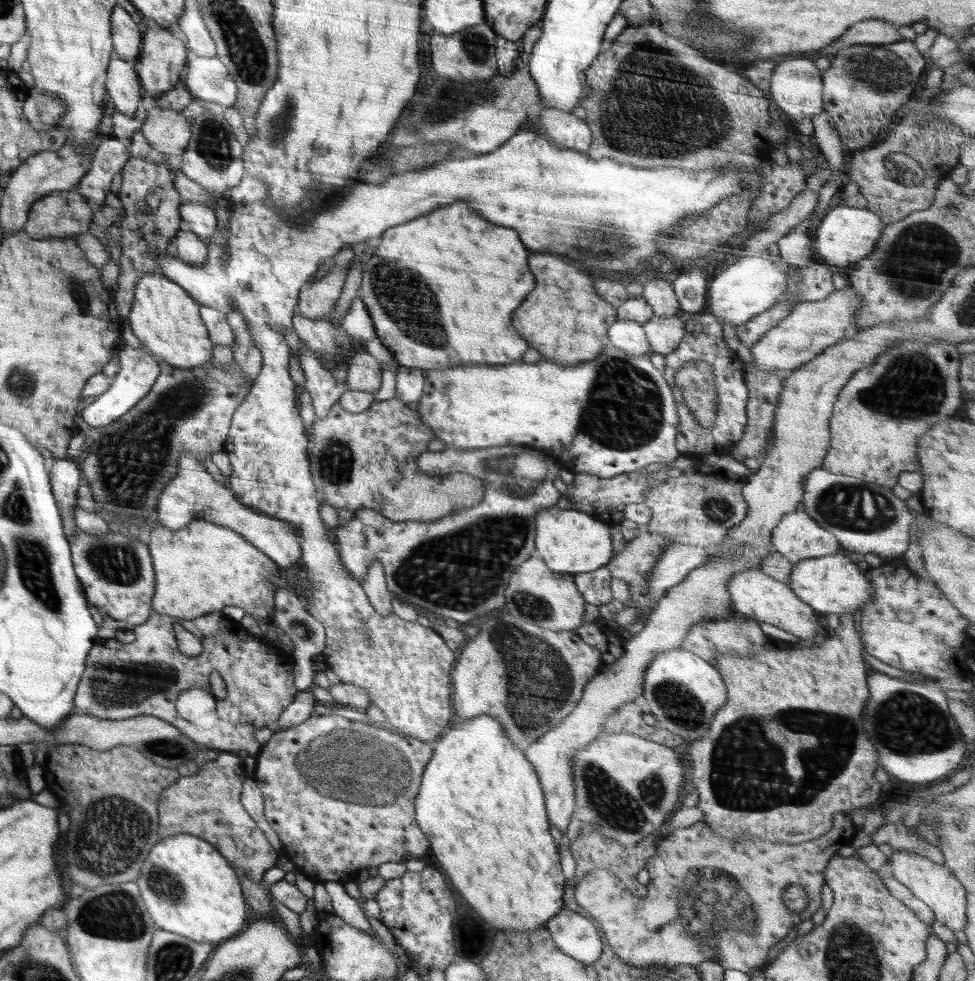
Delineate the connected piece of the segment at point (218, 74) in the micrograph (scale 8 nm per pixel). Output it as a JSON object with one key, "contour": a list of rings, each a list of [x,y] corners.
{"contour":[[[197,56],[190,63],[185,79],[187,89],[194,97],[207,104],[232,107],[236,102],[237,84],[217,56]]]}

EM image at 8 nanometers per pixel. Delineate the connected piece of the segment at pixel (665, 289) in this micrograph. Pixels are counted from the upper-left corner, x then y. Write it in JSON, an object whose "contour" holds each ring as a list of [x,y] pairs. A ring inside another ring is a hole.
{"contour":[[[656,278],[647,281],[639,293],[652,307],[653,316],[674,316],[679,310],[672,278]]]}

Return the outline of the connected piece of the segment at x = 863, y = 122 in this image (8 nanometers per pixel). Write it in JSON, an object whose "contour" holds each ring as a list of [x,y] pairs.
{"contour":[[[903,40],[898,44],[862,44],[852,46],[831,57],[831,66],[823,71],[823,110],[834,120],[836,130],[845,149],[864,150],[872,145],[880,128],[891,127],[897,121],[896,115],[903,104],[908,102],[916,90],[926,64],[924,57],[912,41]]]}

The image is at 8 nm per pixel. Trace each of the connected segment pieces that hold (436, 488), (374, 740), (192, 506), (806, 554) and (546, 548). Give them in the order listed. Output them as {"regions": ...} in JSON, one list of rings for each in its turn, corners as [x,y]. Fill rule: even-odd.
{"regions":[[[[398,398],[375,400],[368,410],[359,413],[347,411],[336,401],[324,418],[315,416],[309,436],[310,471],[316,491],[320,497],[326,498],[326,505],[334,508],[352,512],[370,509],[389,520],[401,522],[428,523],[478,504],[484,499],[484,484],[481,478],[456,472],[452,476],[435,480],[418,469],[416,460],[432,448],[429,442],[434,437],[432,429],[423,423],[419,413]]],[[[331,704],[330,707],[330,714],[313,714],[301,724],[286,728],[282,732],[274,733],[263,744],[259,754],[255,756],[256,766],[251,776],[258,785],[258,788],[260,788],[263,796],[264,816],[270,823],[270,826],[278,833],[279,839],[281,840],[283,846],[282,856],[293,862],[296,869],[300,870],[314,884],[320,884],[325,881],[345,883],[355,880],[360,870],[364,868],[377,868],[377,866],[385,862],[405,862],[408,859],[419,858],[431,848],[427,836],[421,831],[421,828],[416,822],[414,803],[421,785],[424,769],[433,755],[432,744],[412,738],[412,736],[397,735],[385,725],[375,725],[368,718],[364,710],[353,709],[342,705],[336,706],[334,704]],[[364,788],[372,788],[372,794],[376,794],[376,796],[372,796],[372,800],[364,800]]],[[[184,452],[178,460],[178,472],[170,484],[164,488],[159,496],[160,502],[156,506],[160,525],[170,530],[178,530],[193,521],[204,520],[211,524],[226,526],[239,532],[248,542],[254,544],[258,550],[268,555],[281,567],[290,568],[301,564],[301,541],[296,535],[298,528],[287,521],[282,521],[254,509],[243,506],[234,492],[228,486],[218,484],[208,474],[204,466],[196,462],[194,456]]],[[[801,507],[782,517],[772,530],[771,541],[791,563],[833,555],[841,550],[836,536],[821,528]]],[[[564,505],[551,507],[536,516],[535,554],[554,572],[574,575],[592,572],[608,564],[617,551],[617,545],[611,539],[612,529],[578,509]]]]}

